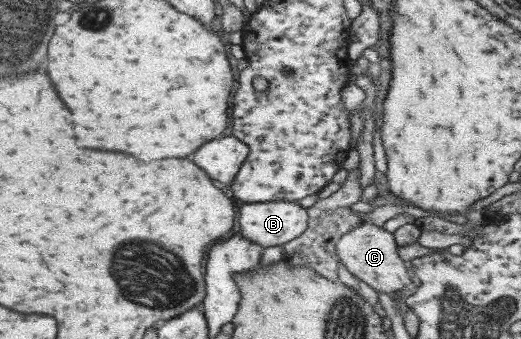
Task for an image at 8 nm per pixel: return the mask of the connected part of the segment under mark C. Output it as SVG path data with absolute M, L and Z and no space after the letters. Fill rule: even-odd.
M363 221L356 229L348 231L338 241L336 251L341 261L344 261L344 265L356 277L360 277L362 283L372 287L375 292L386 293L389 296L410 283L404 261L400 261L400 257L396 253L396 245L392 241L392 235L388 233L388 230L384 231L383 227Z

